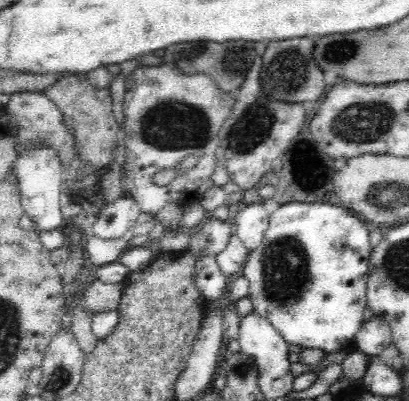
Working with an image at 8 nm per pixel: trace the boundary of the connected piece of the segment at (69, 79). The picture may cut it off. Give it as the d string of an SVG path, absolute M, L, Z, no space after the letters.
M67 75L47 86L44 94L63 112L64 125L75 134L76 154L82 166L90 166L91 169L106 168L112 160L119 128L112 112L112 99L108 88L93 87L87 76Z

